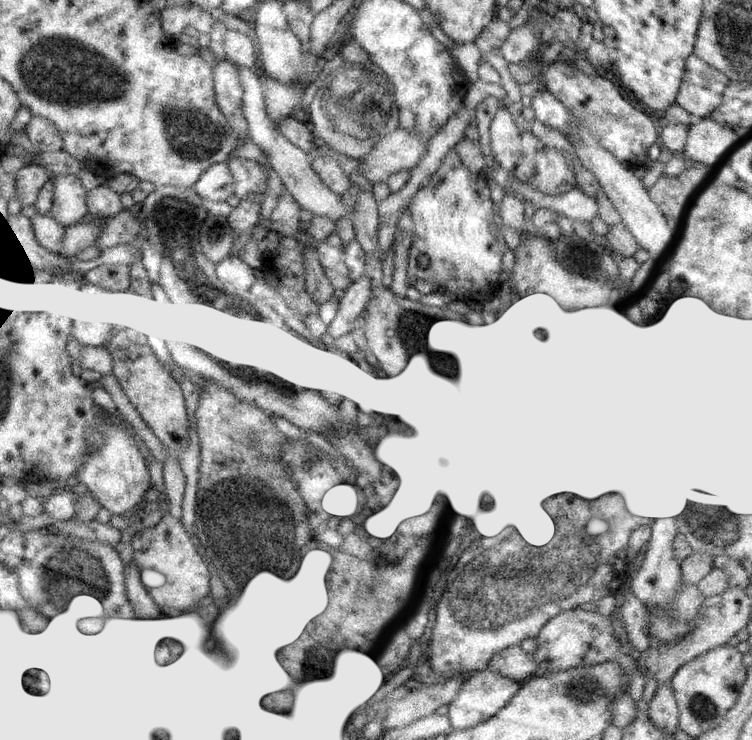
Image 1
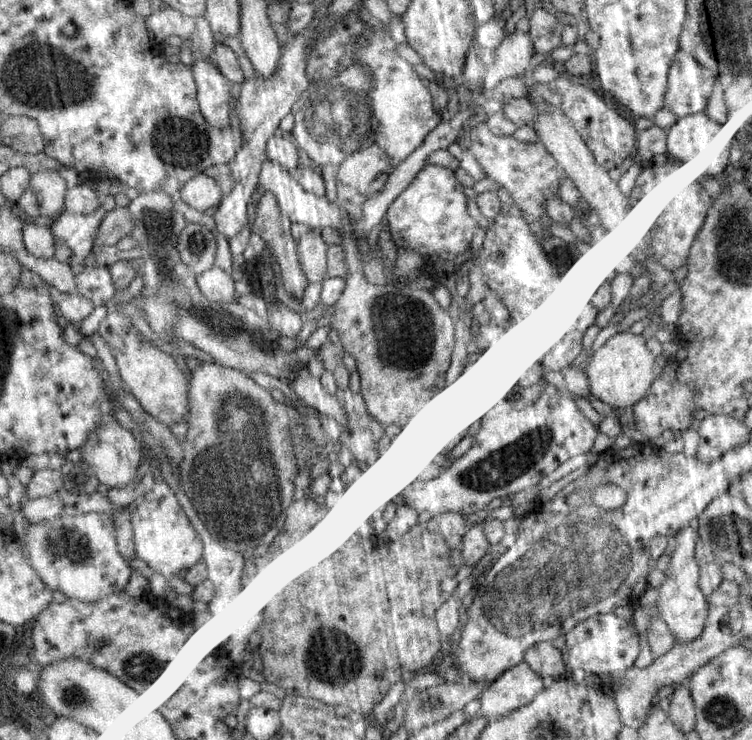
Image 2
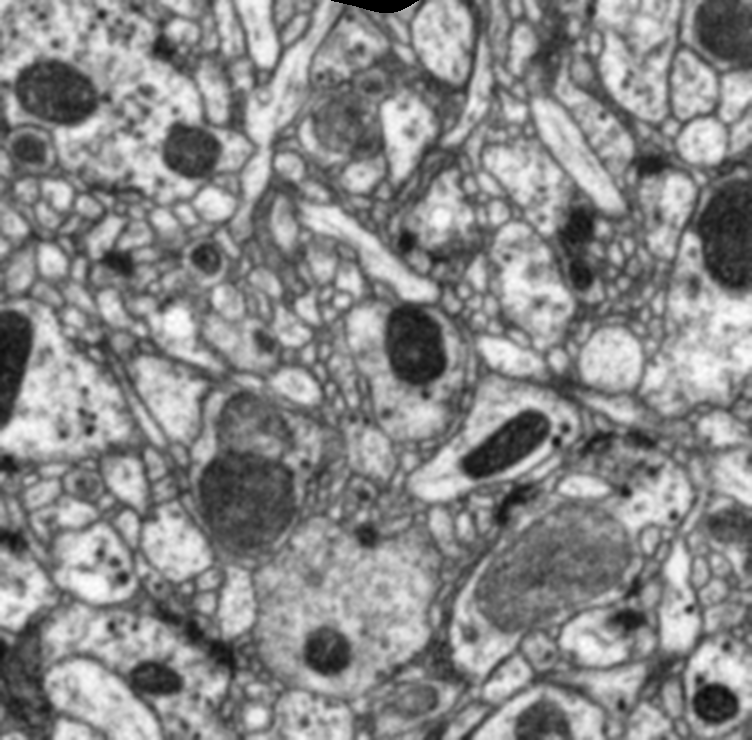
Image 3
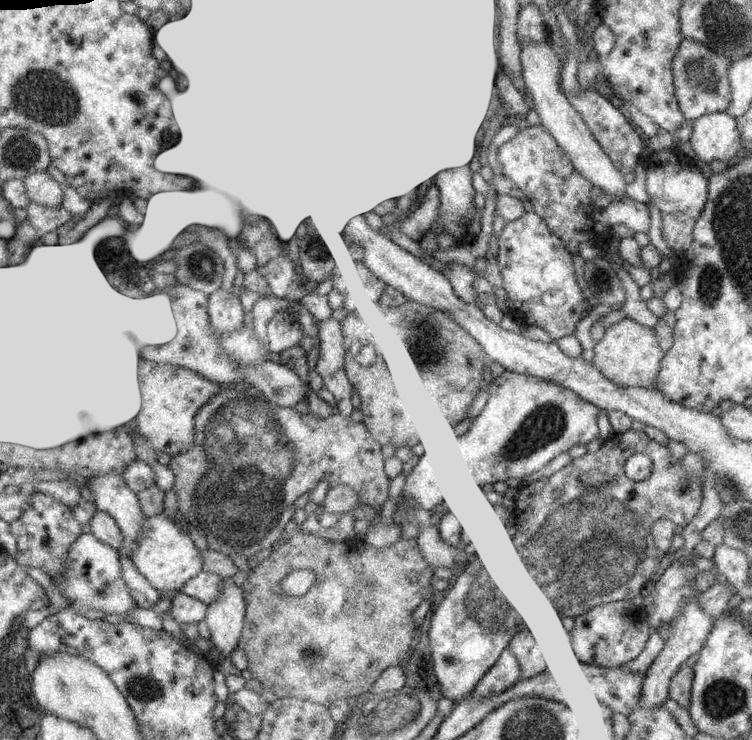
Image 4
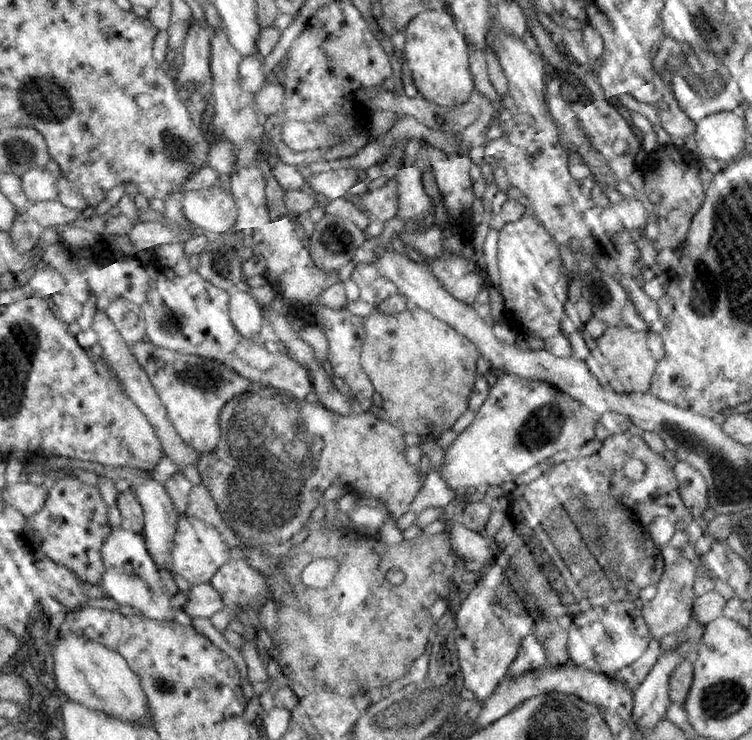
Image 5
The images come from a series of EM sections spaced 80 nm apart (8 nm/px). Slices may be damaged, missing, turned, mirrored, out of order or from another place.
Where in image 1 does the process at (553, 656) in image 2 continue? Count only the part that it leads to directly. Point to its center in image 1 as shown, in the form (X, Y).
(519, 666)

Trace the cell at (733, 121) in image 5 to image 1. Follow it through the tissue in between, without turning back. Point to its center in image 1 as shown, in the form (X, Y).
(712, 142)

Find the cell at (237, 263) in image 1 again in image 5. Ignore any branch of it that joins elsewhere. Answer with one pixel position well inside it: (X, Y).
(246, 313)

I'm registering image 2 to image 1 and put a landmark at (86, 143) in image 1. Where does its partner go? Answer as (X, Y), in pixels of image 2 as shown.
(68, 145)

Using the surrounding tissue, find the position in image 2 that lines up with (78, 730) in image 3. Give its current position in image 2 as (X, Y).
(73, 725)

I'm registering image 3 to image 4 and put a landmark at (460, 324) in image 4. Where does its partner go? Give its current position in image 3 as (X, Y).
(447, 329)

